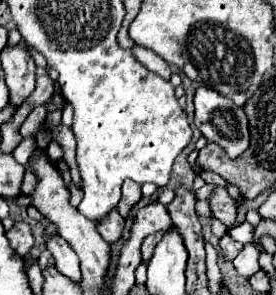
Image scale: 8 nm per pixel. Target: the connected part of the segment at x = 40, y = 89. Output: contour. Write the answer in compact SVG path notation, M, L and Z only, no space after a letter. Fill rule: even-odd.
M38 68L34 92L28 96L28 100L22 104L22 108L16 110L20 114L20 120L28 118L28 114L32 112L32 108L36 108L40 104L46 104L52 98L52 94L54 94L54 82L52 82L52 78L48 76L46 68Z

